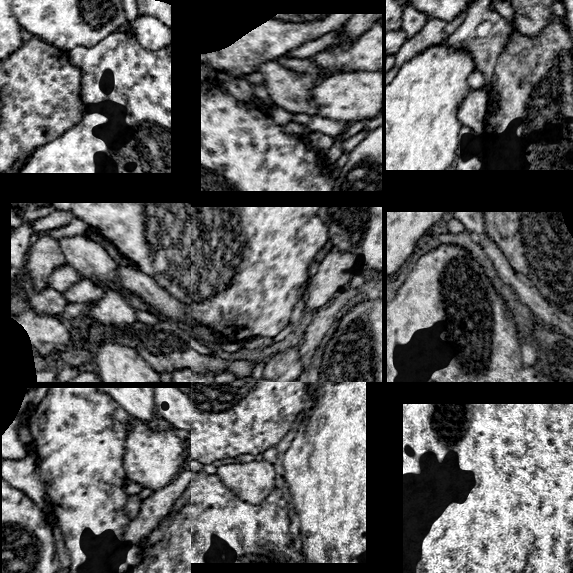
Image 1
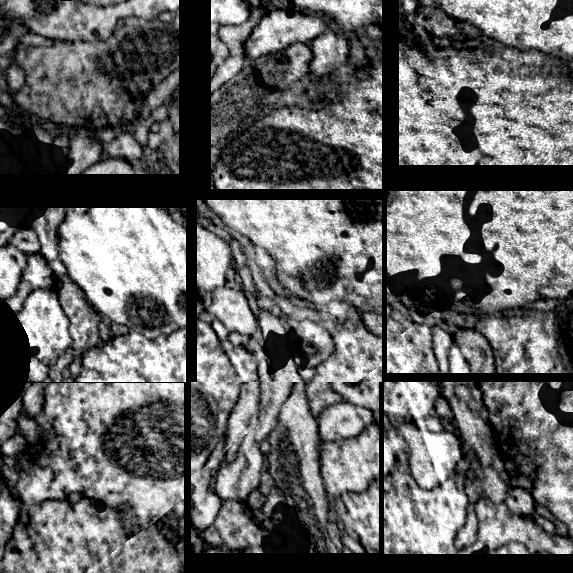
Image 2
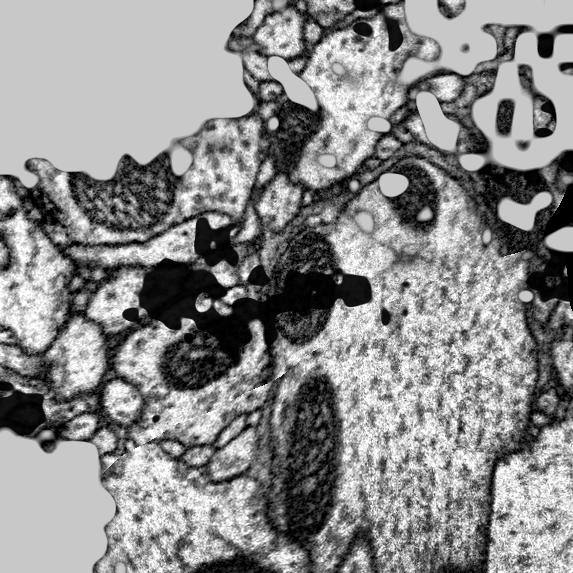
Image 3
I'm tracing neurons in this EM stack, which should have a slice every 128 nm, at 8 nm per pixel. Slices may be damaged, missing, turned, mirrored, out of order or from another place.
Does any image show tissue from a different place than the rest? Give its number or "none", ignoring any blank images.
none

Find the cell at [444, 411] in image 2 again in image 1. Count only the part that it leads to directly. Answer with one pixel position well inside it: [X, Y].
[156, 508]

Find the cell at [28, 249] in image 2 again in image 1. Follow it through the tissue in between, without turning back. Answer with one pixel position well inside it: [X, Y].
[412, 21]

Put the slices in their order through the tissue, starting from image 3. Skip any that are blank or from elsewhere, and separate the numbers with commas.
3, 1, 2

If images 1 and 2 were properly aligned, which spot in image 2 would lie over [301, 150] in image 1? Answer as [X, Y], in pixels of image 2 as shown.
[91, 360]

